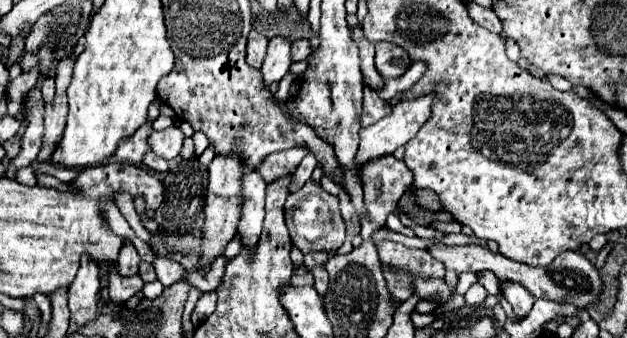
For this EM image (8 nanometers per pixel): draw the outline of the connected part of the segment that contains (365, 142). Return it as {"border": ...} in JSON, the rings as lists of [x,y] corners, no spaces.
{"border":[[[432,95],[418,97],[416,101],[400,101],[390,113],[392,121],[388,121],[388,115],[386,115],[378,123],[360,129],[360,145],[358,145],[358,151],[356,151],[356,165],[364,167],[366,163],[380,159],[384,155],[392,155],[398,147],[406,145],[418,133],[418,129],[426,123],[426,119],[430,115],[430,105],[432,105]]]}

